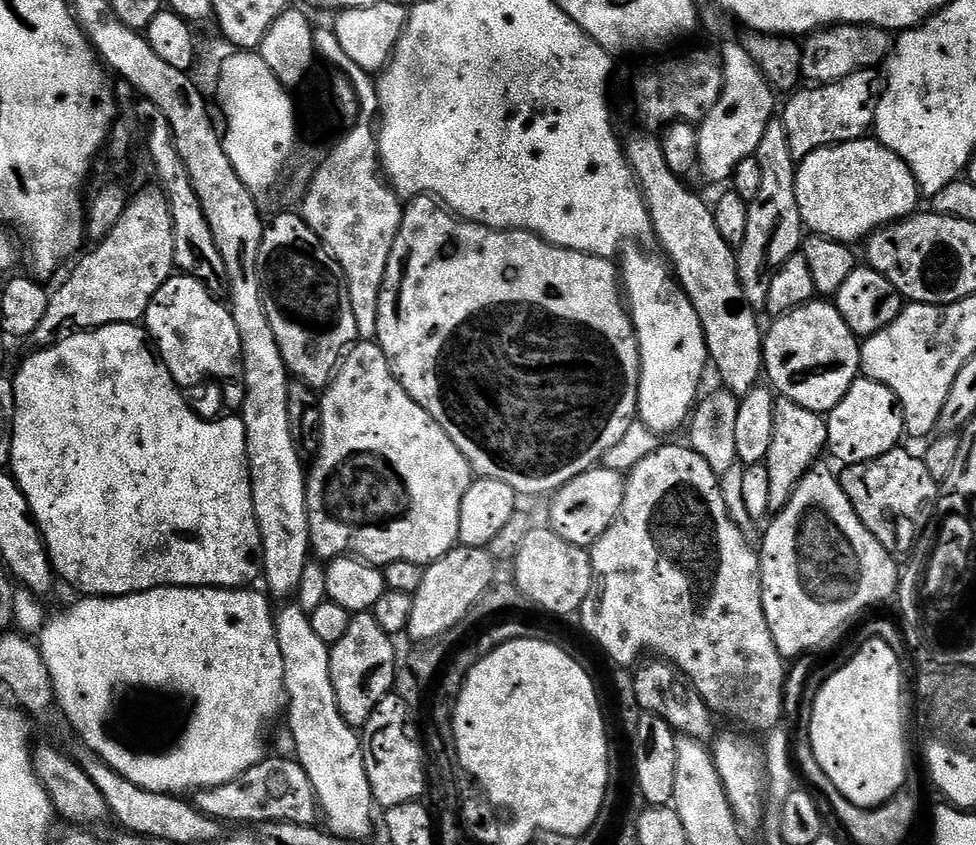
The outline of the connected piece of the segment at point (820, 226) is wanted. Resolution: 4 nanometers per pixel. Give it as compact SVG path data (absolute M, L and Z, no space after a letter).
M875 138L848 140L845 144L834 144L830 148L819 148L817 152L811 152L808 157L799 161L797 167L796 197L801 225L809 233L849 246L855 245L855 240L867 241L872 233L887 224L894 224L913 215L917 211L916 203L921 203L922 200L914 174L906 166L906 162Z

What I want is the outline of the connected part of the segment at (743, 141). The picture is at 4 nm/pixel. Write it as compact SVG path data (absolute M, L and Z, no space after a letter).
M740 46L726 60L724 89L714 110L710 110L708 117L698 125L698 168L701 173L704 171L706 179L731 181L738 162L756 155L758 142L762 142L762 134L774 118L772 107L776 104L775 98L772 85L748 53L747 47Z

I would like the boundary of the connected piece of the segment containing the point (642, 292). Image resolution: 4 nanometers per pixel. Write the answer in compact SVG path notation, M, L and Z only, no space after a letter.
M629 247L623 253L624 261L618 264L622 292L640 346L636 411L639 423L664 438L667 432L676 432L689 423L701 395L704 367L707 369L710 364L708 347L702 322L698 314L694 314L694 306L680 287L680 281L663 263L660 265L654 257L636 248L639 247Z

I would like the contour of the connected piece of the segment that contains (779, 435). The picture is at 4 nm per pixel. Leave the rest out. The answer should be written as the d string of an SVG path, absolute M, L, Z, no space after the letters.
M780 396L774 406L774 438L770 438L770 454L764 459L770 474L769 513L781 512L790 502L802 478L825 455L828 446L828 421L821 413L806 410L790 398Z

